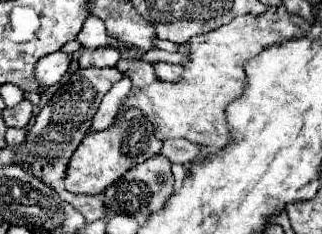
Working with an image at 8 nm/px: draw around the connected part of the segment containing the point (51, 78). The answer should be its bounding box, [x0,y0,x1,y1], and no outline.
[35,50,71,86]

